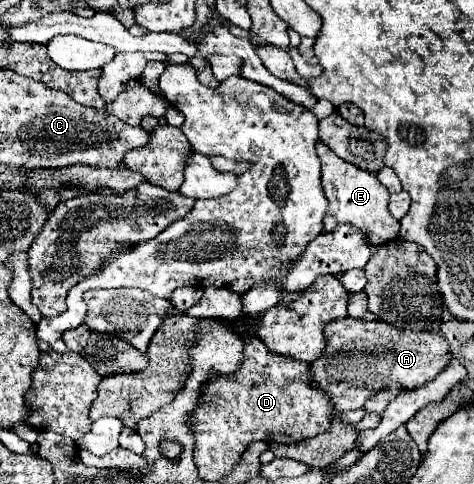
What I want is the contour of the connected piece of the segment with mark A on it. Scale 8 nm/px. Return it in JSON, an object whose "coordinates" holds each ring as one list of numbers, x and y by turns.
{"coordinates":[[336,319,324,327,324,337,324,355,310,365,312,385,328,393,332,409,338,413,364,407,366,399,392,381,398,381,406,389,416,389,434,379,452,357,450,343,442,333,396,329,384,321]]}

